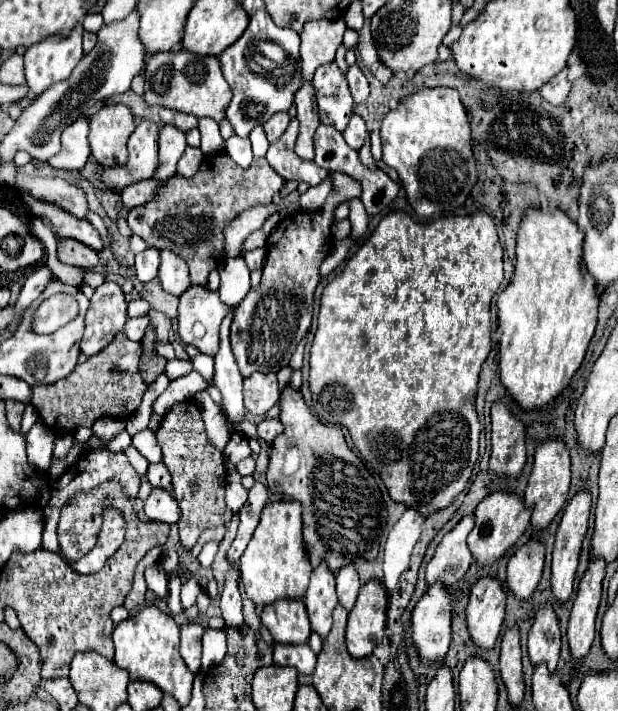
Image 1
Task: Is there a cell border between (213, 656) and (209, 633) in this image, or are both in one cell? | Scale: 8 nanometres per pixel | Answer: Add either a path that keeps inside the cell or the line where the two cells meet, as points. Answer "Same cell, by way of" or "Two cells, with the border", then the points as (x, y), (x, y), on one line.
Same cell, by way of (213, 644)

